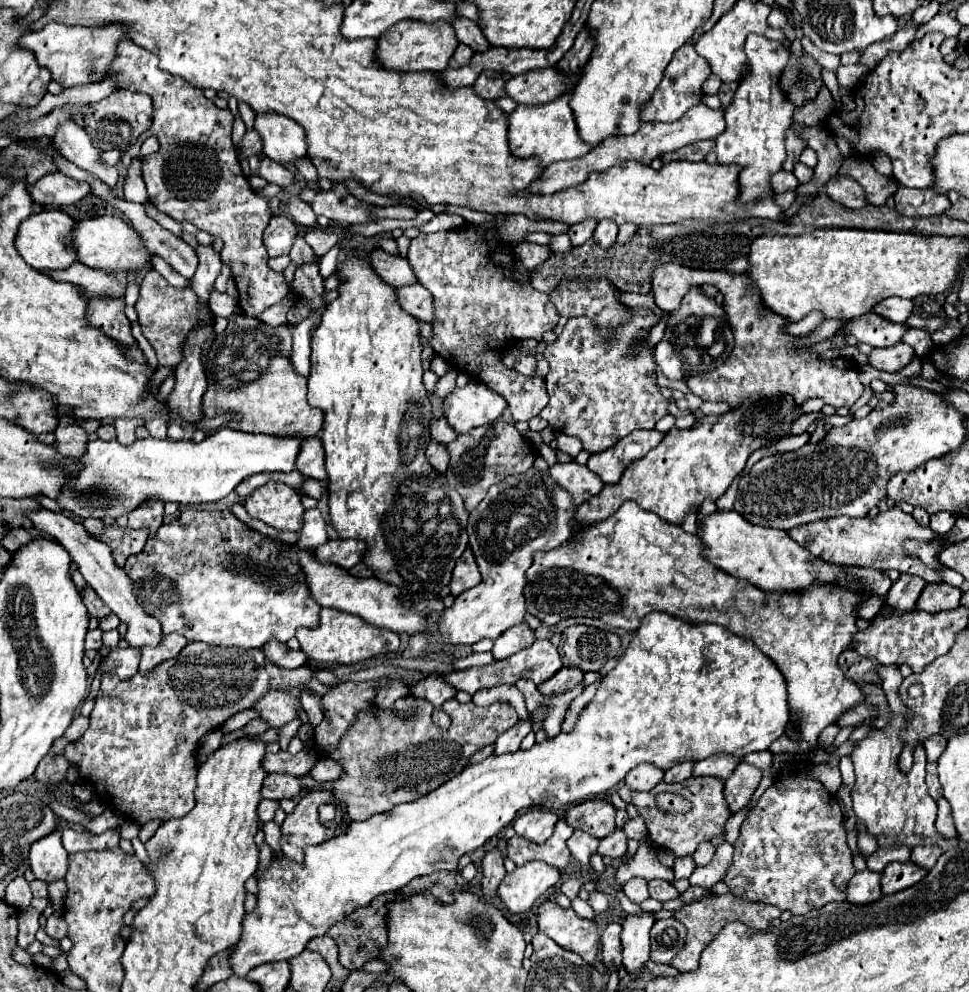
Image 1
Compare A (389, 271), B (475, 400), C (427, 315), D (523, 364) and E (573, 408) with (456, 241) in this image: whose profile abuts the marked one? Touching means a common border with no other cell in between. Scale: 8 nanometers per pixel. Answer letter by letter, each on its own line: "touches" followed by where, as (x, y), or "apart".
A: touches (412, 268)
B: touches (493, 389)
C: touches (432, 299)
D: touches (522, 373)
E: touches (547, 395)

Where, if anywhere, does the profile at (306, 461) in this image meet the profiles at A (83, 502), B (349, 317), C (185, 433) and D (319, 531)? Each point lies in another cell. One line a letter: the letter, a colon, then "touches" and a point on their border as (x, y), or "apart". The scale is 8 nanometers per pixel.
A: touches (298, 453)
B: touches (325, 457)
C: apart
D: apart

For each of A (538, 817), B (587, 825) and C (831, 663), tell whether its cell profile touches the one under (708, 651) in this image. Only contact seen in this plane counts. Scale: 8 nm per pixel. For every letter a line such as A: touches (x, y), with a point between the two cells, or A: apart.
A: touches (545, 809)
B: touches (581, 802)
C: touches (730, 632)

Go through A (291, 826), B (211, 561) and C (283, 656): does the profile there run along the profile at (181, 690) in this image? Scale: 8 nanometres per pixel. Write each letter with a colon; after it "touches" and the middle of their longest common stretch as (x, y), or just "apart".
A: apart
B: touches (224, 646)
C: touches (264, 654)

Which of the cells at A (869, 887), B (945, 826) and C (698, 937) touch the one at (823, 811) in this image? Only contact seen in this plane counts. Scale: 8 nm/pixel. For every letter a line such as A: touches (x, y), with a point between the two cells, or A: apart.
A: touches (846, 886)
B: apart
C: touches (756, 901)

